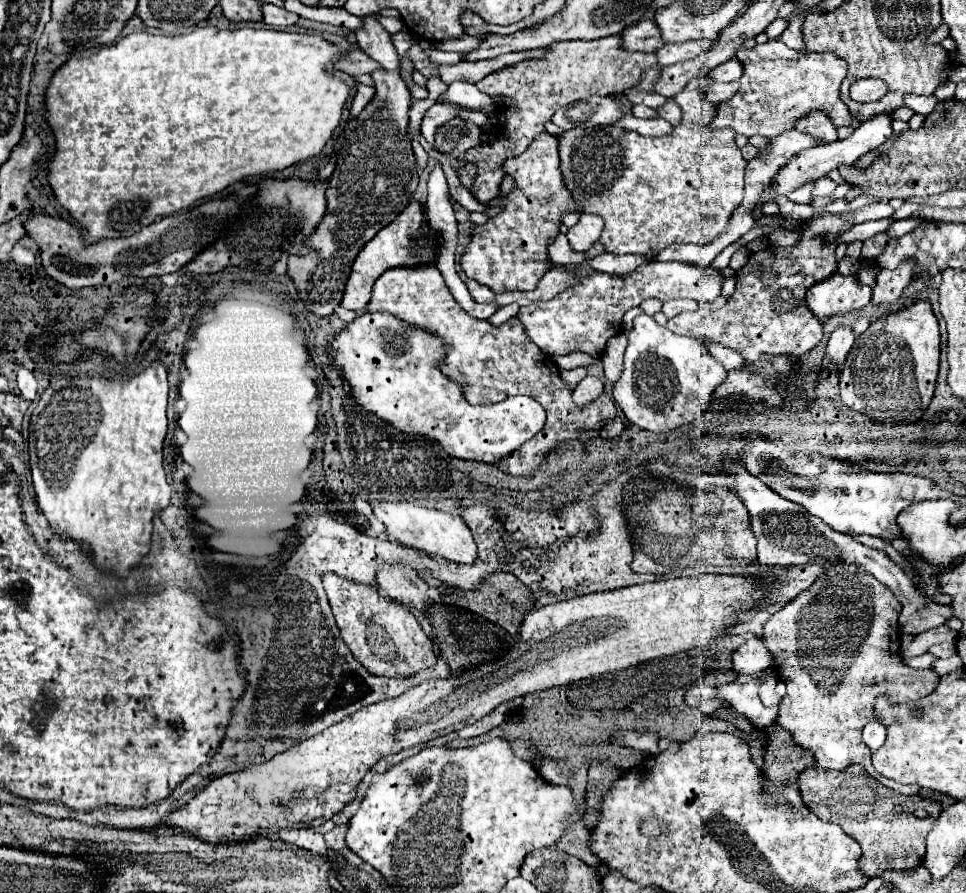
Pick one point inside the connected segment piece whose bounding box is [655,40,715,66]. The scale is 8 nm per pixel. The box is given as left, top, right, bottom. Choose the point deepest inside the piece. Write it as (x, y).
(670, 53)

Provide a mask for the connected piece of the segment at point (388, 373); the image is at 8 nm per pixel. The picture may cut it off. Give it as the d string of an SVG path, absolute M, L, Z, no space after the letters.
M365 312L363 316L345 324L335 340L327 344L327 356L341 378L349 382L351 396L365 412L375 414L379 420L397 428L405 436L423 436L425 440L437 442L451 458L497 466L545 426L545 410L528 396L509 396L489 406L471 406L461 394L461 384L445 376L441 370L441 360L447 356L443 340L425 328L417 328L405 320L399 320L397 316L391 316L389 312Z

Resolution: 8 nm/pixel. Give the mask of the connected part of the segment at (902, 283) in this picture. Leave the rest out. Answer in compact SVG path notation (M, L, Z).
M899 264L895 270L881 270L873 288L871 304L893 304L901 298L913 276L913 264Z

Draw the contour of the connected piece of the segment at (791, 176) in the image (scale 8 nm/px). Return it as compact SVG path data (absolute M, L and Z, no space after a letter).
M883 112L883 114L877 114L877 116L871 116L869 120L861 122L859 128L855 128L855 132L845 138L845 140L837 140L833 144L825 144L825 146L813 146L813 148L807 148L807 150L801 150L799 154L795 154L777 174L775 178L771 180L769 186L765 186L765 190L761 192L761 196L757 198L755 206L759 204L767 204L767 202L775 202L775 196L787 196L789 192L797 190L799 186L803 184L809 184L809 182L817 182L821 178L825 178L833 168L841 166L841 164L853 164L859 156L867 154L869 150L881 146L891 134L893 134L893 128L891 128L891 114Z

